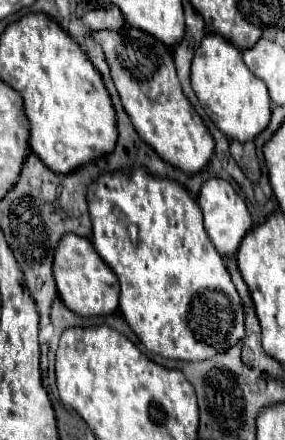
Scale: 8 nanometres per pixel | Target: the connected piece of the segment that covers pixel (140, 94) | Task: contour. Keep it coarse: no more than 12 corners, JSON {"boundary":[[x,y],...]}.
{"boundary":[[131,25],[89,35],[137,133],[191,175],[215,145],[171,49]]}

